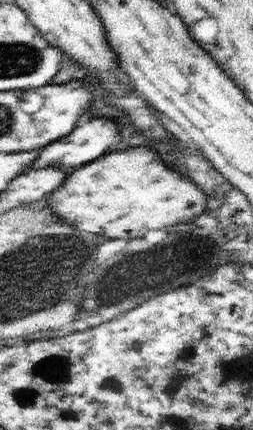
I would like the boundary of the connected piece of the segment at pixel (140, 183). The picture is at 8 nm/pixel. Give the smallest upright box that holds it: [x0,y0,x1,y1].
[47,146,207,239]

